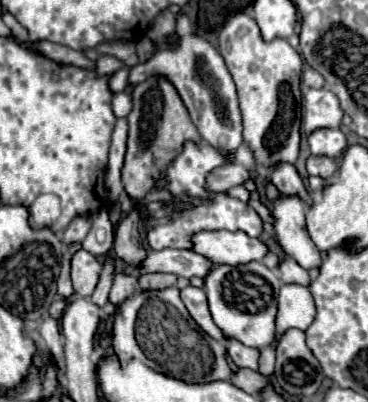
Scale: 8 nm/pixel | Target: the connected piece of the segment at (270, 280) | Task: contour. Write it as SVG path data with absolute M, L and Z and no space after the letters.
M260 261L246 265L218 265L212 267L204 277L204 291L208 295L208 305L214 323L220 331L238 339L240 343L262 349L274 341L274 319L278 313L278 291L282 281Z

